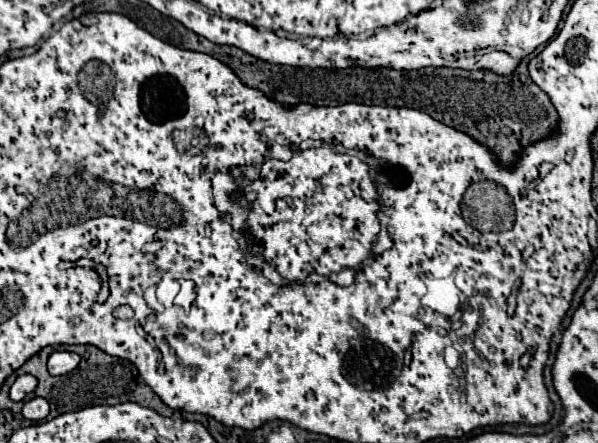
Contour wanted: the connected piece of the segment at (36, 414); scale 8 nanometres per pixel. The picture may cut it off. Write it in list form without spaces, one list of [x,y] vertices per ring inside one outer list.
[[[33,398],[23,404],[23,416],[29,420],[43,420],[49,414],[49,402],[45,398]]]

